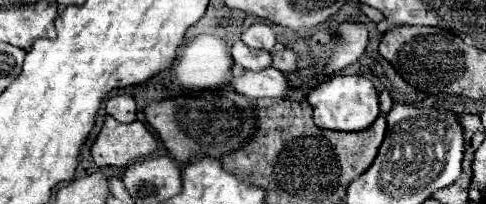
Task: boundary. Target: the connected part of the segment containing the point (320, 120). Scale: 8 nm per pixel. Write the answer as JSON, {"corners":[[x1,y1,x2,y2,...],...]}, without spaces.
{"corners":[[360,75,334,77,330,81,324,81,306,97,306,101,312,107,314,123,318,127,330,129,330,131,362,131,362,129,370,127,374,123,374,119,380,115,378,93,376,93,372,81,366,77,360,77]]}

